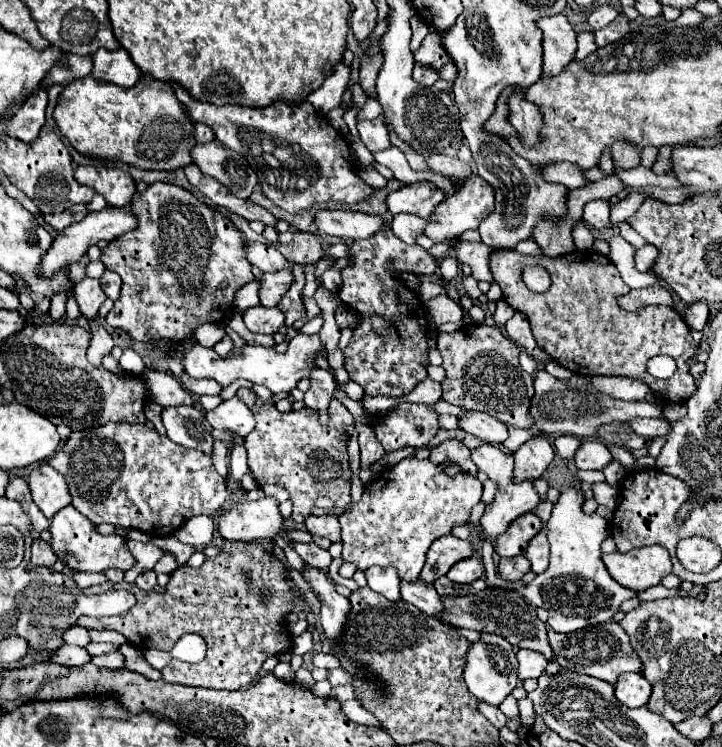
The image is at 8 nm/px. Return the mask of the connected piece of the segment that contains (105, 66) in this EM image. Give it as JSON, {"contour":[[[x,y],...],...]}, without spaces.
{"contour":[[[101,48],[101,52],[95,52],[91,58],[93,58],[91,76],[95,76],[97,80],[117,84],[123,88],[133,88],[143,76],[139,68],[133,64],[131,56],[125,52],[125,48],[119,48],[115,52]]]}

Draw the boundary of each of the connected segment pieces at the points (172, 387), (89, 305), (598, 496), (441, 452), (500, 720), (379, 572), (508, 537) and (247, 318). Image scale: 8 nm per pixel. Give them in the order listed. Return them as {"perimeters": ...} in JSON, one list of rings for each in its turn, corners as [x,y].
{"perimeters":[[[[145,370],[143,378],[149,382],[151,400],[157,402],[159,406],[189,406],[189,404],[193,404],[191,394],[185,392],[185,388],[181,388],[181,384],[173,376],[169,376],[165,372]]],[[[83,278],[79,284],[75,284],[73,296],[79,304],[83,318],[95,318],[99,306],[105,302],[101,284],[99,284],[99,280],[93,280],[93,278]]],[[[599,482],[599,484],[593,484],[591,486],[593,492],[595,492],[595,500],[599,504],[605,504],[609,510],[615,510],[617,504],[619,504],[620,491],[613,486],[609,486],[607,482]]],[[[457,438],[445,440],[437,448],[431,448],[429,460],[433,460],[433,464],[437,464],[439,468],[443,468],[443,464],[447,462],[457,462],[465,474],[471,474],[471,476],[477,474],[477,466],[471,460],[471,450]]],[[[479,704],[479,712],[497,728],[497,730],[501,730],[501,728],[505,728],[505,724],[507,724],[507,718],[501,714],[501,710],[499,708],[493,708],[491,704]]],[[[371,566],[365,570],[365,578],[371,590],[383,594],[387,600],[399,600],[399,574],[395,568]]],[[[529,512],[525,516],[519,516],[509,526],[509,532],[505,532],[505,536],[501,536],[501,540],[497,540],[497,554],[501,558],[513,558],[513,556],[525,554],[525,548],[527,548],[529,540],[541,528],[543,528],[543,522],[533,512]]],[[[251,306],[243,314],[243,322],[251,332],[259,334],[275,334],[283,322],[285,314],[279,308],[261,308],[261,306]]]]}

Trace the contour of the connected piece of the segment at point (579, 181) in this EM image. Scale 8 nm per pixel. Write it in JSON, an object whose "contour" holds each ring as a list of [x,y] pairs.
{"contour":[[[557,162],[547,166],[542,172],[542,178],[550,183],[564,185],[568,190],[574,190],[587,184],[584,171],[570,162]]]}

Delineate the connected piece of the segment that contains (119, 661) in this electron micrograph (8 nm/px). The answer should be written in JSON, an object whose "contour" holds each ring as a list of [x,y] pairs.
{"contour":[[[117,650],[117,652],[111,652],[111,654],[105,654],[105,656],[95,656],[91,660],[95,666],[99,668],[107,668],[107,670],[119,670],[125,666],[125,656]]]}

